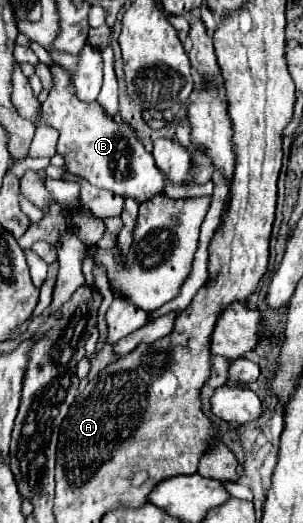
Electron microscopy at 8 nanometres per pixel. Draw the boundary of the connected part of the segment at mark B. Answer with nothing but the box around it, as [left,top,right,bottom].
[43,60,167,204]

